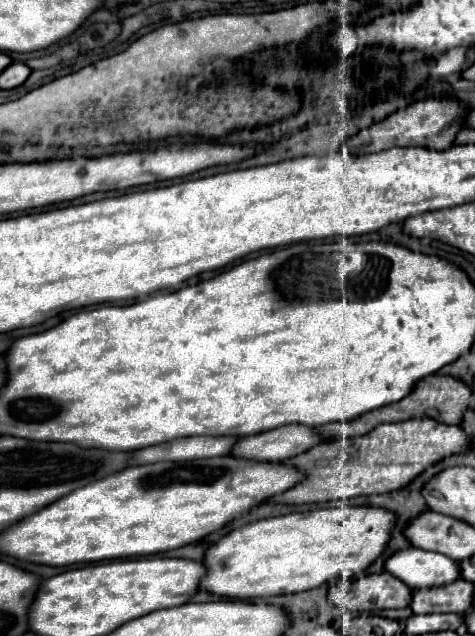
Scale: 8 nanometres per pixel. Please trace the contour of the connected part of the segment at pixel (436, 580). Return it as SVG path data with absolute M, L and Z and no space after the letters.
M405 548L385 560L385 570L403 580L411 590L443 586L459 578L457 562L421 548Z

